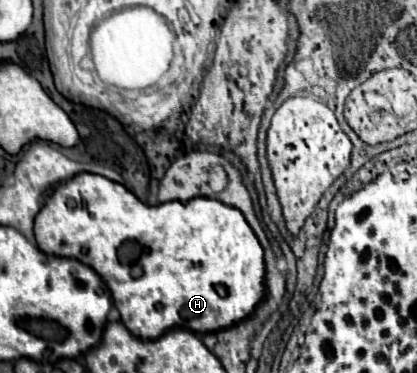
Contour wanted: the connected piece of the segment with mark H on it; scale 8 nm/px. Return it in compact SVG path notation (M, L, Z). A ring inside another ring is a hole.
M82 172L82 174L76 174L74 178L70 178L68 182L62 182L58 186L54 186L52 194L48 196L46 204L40 208L40 212L36 214L34 218L34 236L36 236L36 244L38 248L44 252L44 254L54 254L54 256L66 256L66 258L76 258L80 262L84 262L86 266L92 266L100 278L106 282L108 290L110 290L110 296L112 296L112 302L114 306L118 308L120 316L122 316L122 322L124 326L138 338L144 338L144 340L152 340L152 338L158 338L162 332L166 332L168 328L174 328L174 326L180 326L180 328L186 328L186 330L192 330L196 334L204 334L208 330L220 330L220 326L232 326L232 322L240 322L244 320L248 314L252 314L252 310L258 306L258 302L264 298L266 294L266 288L264 288L264 252L262 252L262 246L258 242L258 238L252 234L252 228L246 224L244 216L240 214L240 210L236 208L230 208L230 206L224 206L222 202L216 202L212 198L192 198L188 202L164 202L164 204L156 204L156 206L148 206L144 202L140 202L126 186L114 182L114 180L108 180L104 176L98 176L98 174L88 174L88 172ZM132 266L140 266L142 268L142 274L140 278L132 278L130 276L130 268ZM216 286L224 286L226 288L226 294L222 296L218 292Z

